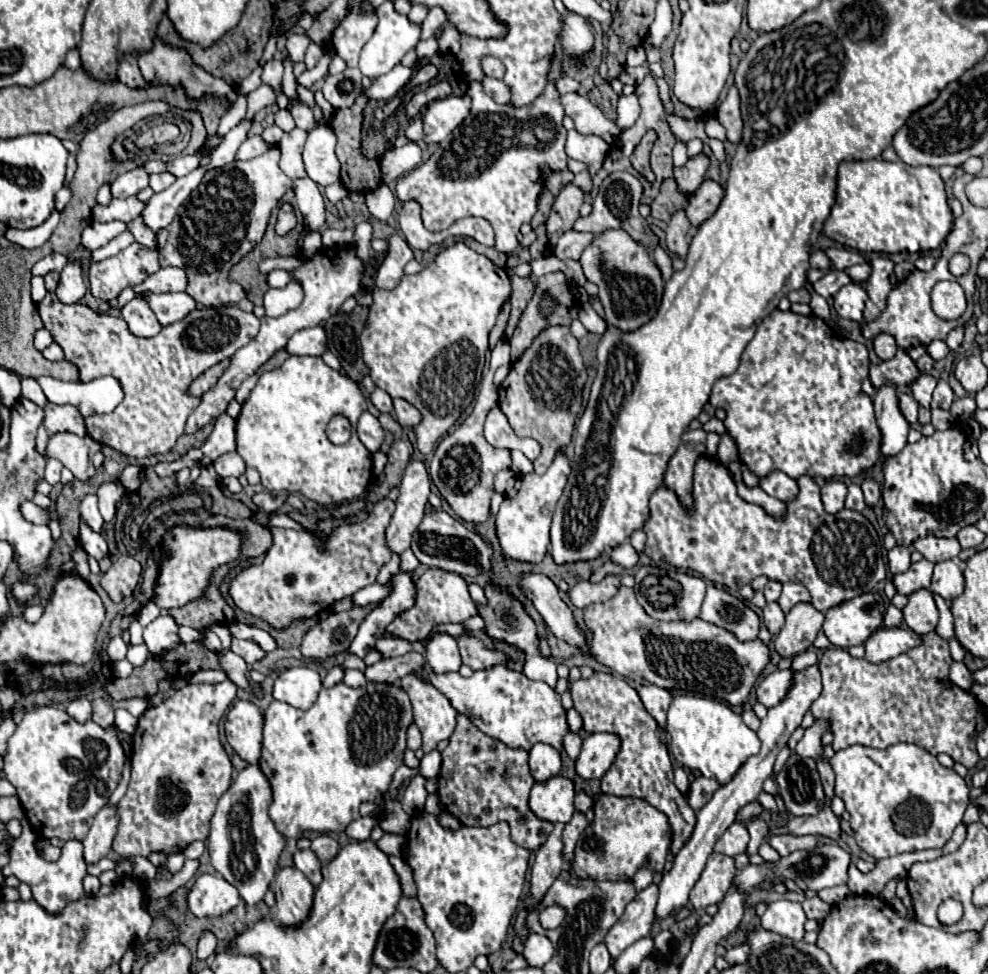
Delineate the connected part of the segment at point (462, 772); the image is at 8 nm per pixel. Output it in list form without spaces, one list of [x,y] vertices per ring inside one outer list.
[[[458,713],[458,725],[448,739],[448,747],[442,751],[442,769],[438,773],[438,799],[440,807],[454,815],[462,825],[488,827],[498,821],[506,821],[512,829],[512,839],[520,847],[538,849],[548,833],[554,829],[552,823],[538,819],[530,807],[528,797],[534,785],[534,777],[528,769],[528,753],[522,749],[506,747],[502,741],[478,731],[470,717]]]

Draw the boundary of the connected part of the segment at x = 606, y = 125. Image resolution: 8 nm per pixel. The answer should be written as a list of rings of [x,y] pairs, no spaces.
[[[566,95],[561,97],[566,115],[574,121],[576,131],[582,135],[598,135],[606,143],[614,143],[620,135],[620,129],[614,121],[606,119],[604,113],[582,95]]]

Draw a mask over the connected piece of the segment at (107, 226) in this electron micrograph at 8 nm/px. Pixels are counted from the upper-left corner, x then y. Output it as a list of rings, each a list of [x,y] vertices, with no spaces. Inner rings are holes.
[[[110,221],[110,223],[92,223],[90,229],[84,229],[84,237],[82,237],[82,245],[88,251],[94,251],[98,247],[104,247],[106,243],[110,243],[116,235],[120,235],[122,231],[126,231],[126,223],[118,223],[118,221]]]

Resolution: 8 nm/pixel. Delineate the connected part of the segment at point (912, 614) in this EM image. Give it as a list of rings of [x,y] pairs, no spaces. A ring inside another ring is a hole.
[[[918,589],[908,597],[908,605],[902,609],[906,625],[918,633],[930,633],[938,623],[938,607],[934,603],[934,595],[930,589]]]

